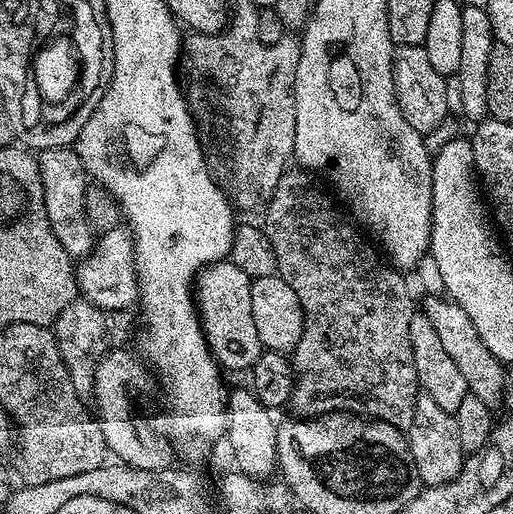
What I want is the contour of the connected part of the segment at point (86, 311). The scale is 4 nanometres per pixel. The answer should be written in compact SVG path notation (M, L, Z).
M78 298L69 303L56 319L53 325L54 336L64 365L71 376L71 384L82 399L88 399L93 393L94 374L98 362L109 352L124 347L129 342L127 340L132 330L133 333L135 330L135 320L133 328L133 320L129 315L131 314L127 310L103 310L83 298Z

